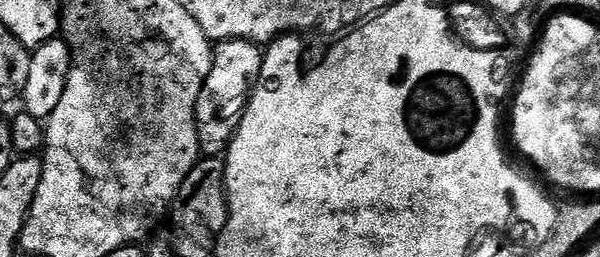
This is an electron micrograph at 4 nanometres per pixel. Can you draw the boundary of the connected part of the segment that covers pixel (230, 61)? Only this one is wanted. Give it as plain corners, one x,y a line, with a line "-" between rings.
239,39
216,42
211,71
197,104
197,134
201,137
202,154
221,155
228,150
237,133
237,124
249,106
249,97
257,86
262,67
263,49
258,42

